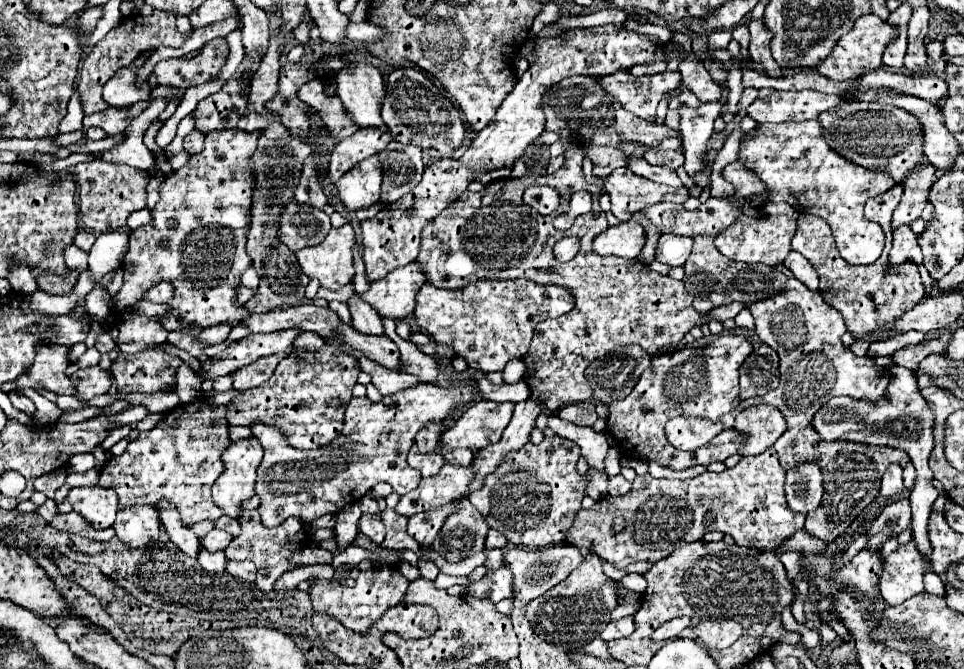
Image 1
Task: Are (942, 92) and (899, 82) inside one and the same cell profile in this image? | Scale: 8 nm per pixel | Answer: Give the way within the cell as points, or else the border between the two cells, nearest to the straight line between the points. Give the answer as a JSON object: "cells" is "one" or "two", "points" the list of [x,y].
{"cells":"one","points":[[902,85]]}

